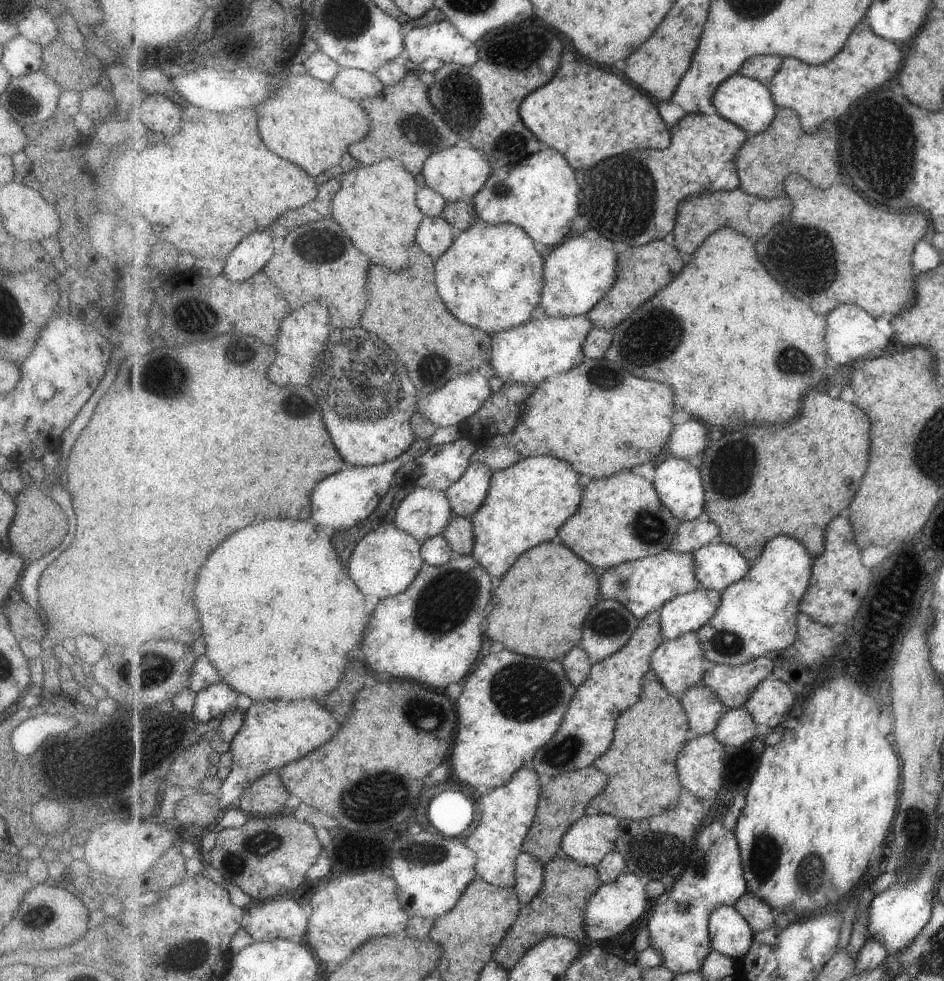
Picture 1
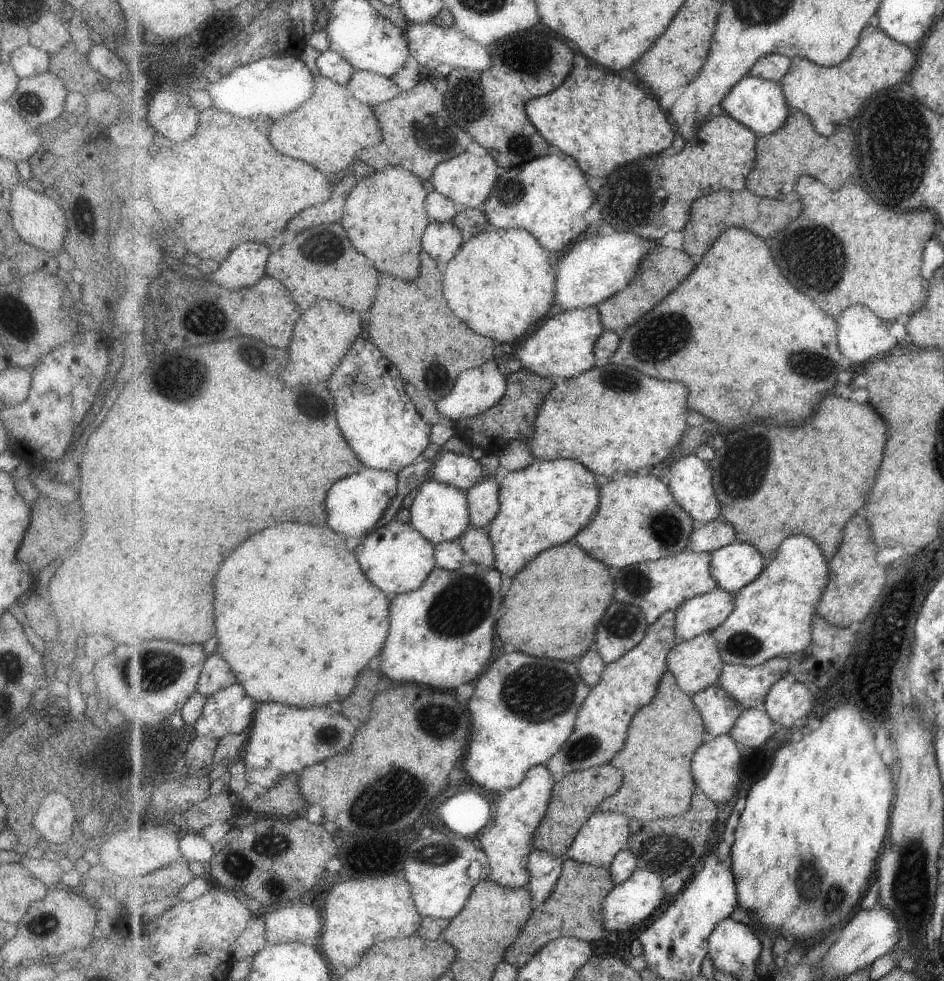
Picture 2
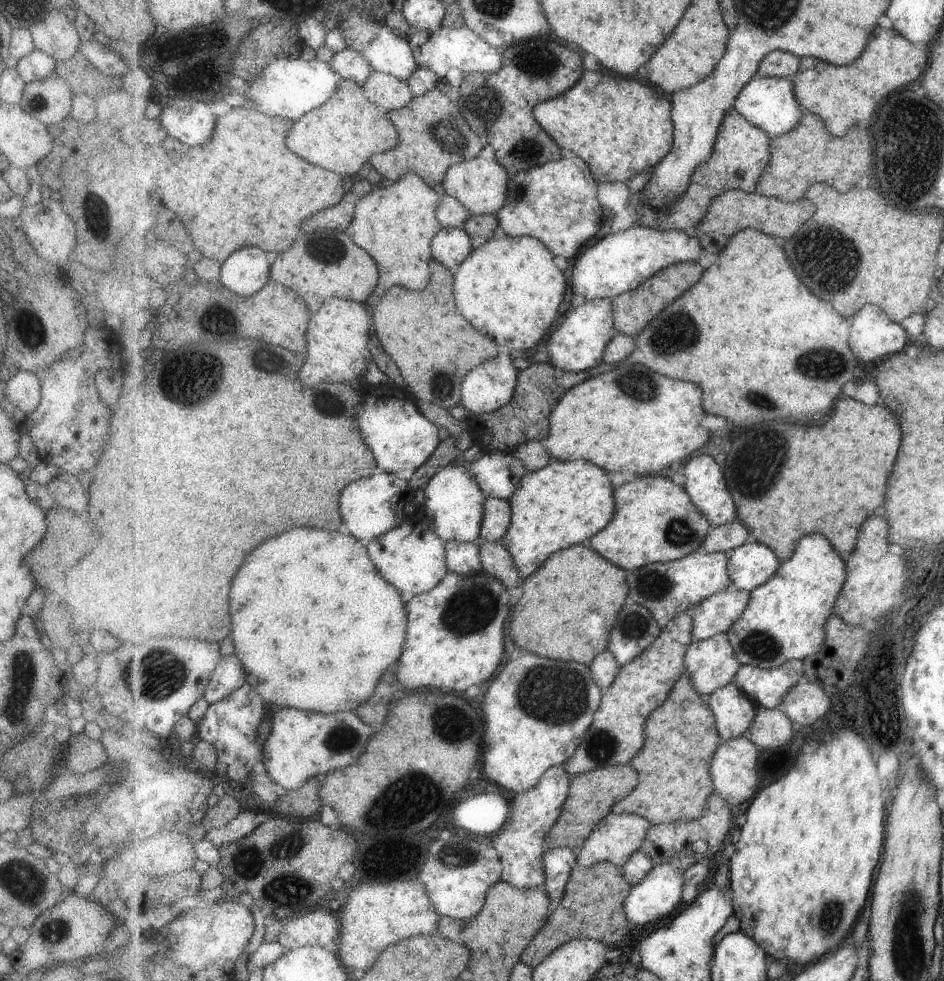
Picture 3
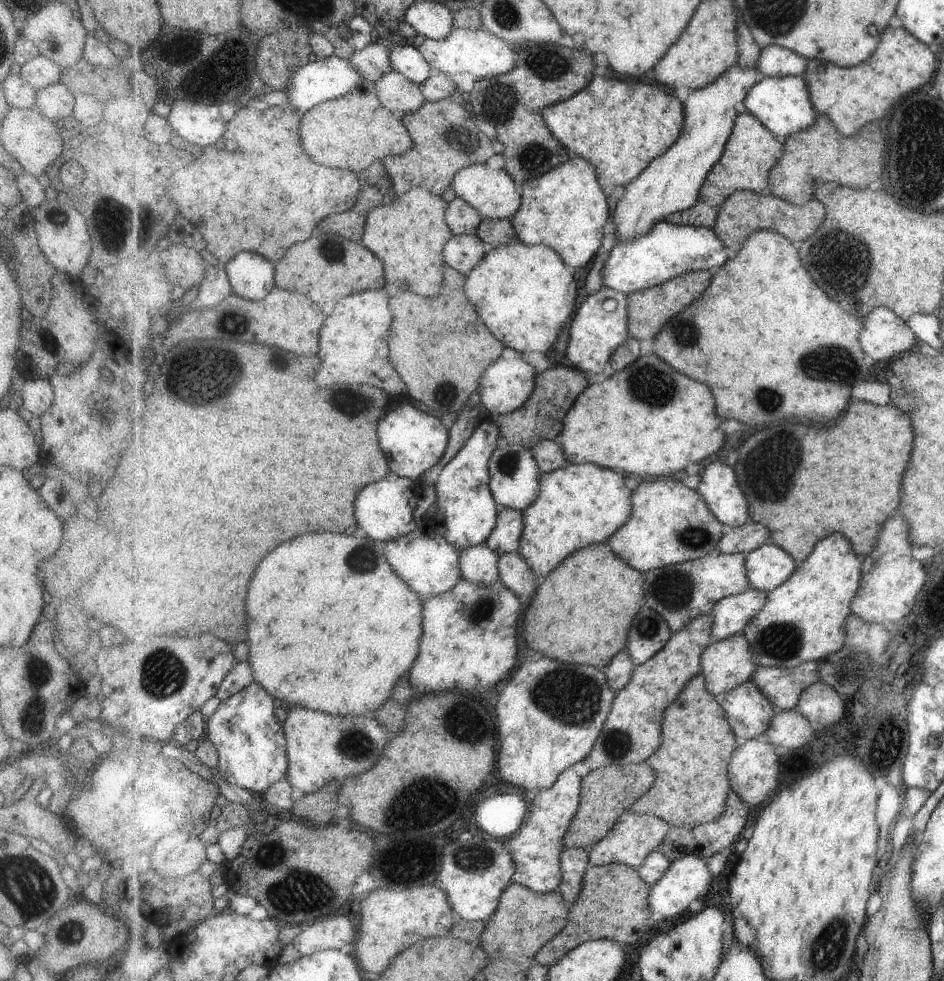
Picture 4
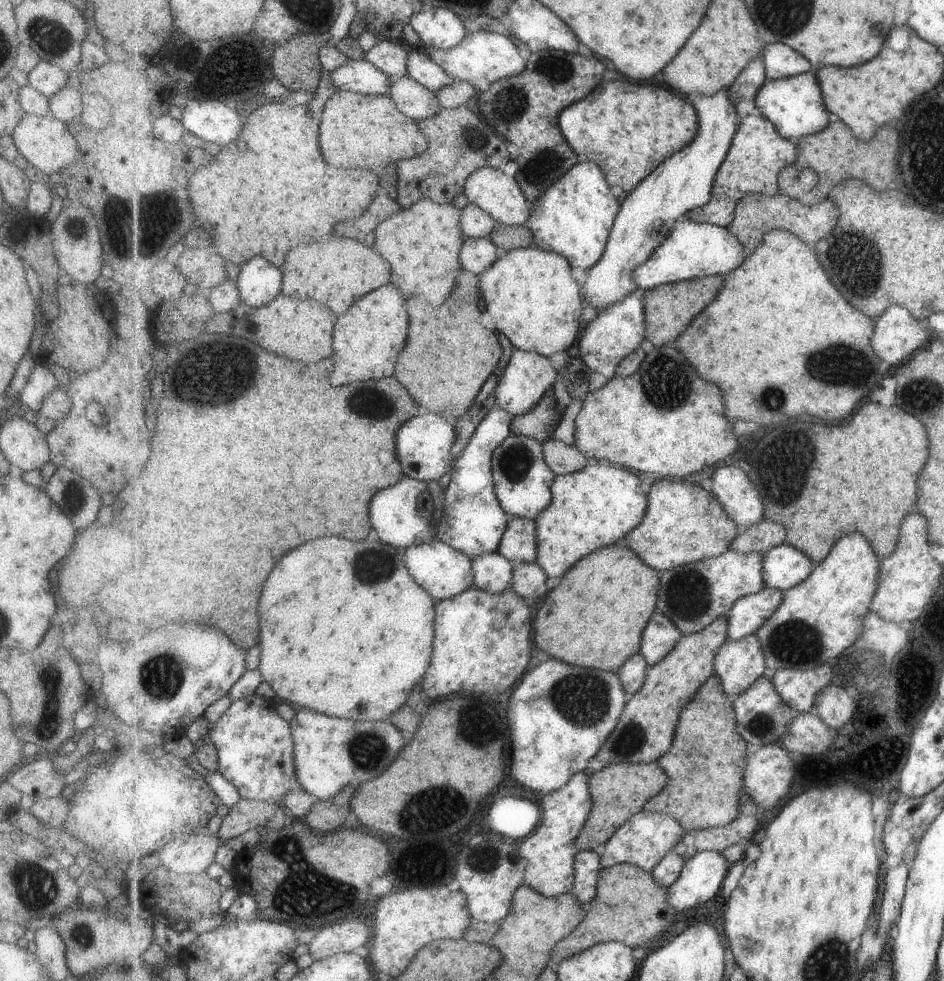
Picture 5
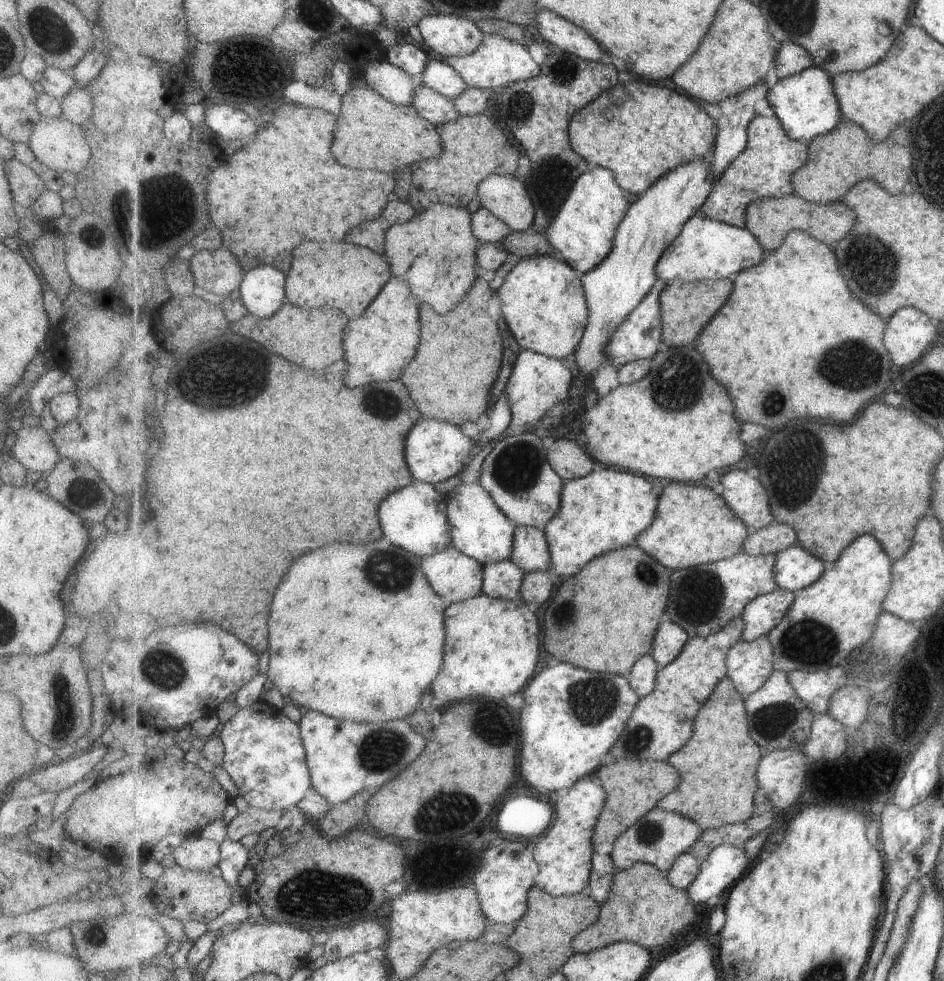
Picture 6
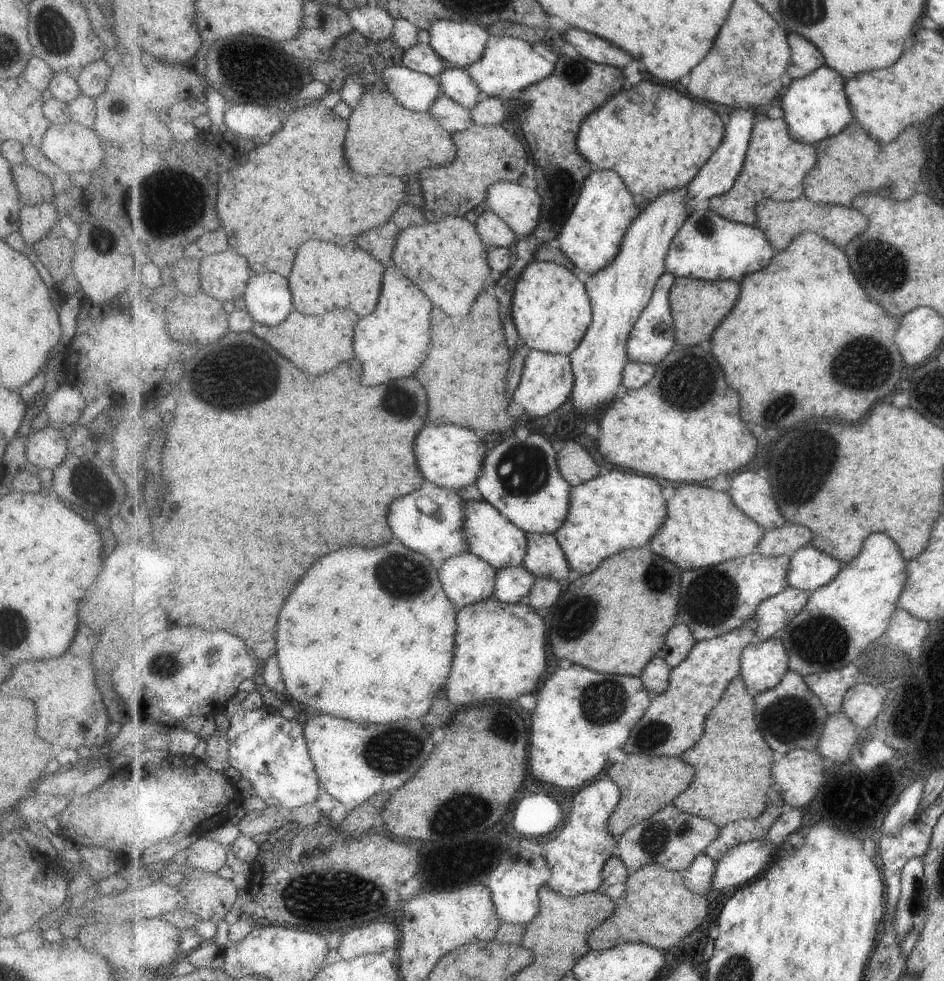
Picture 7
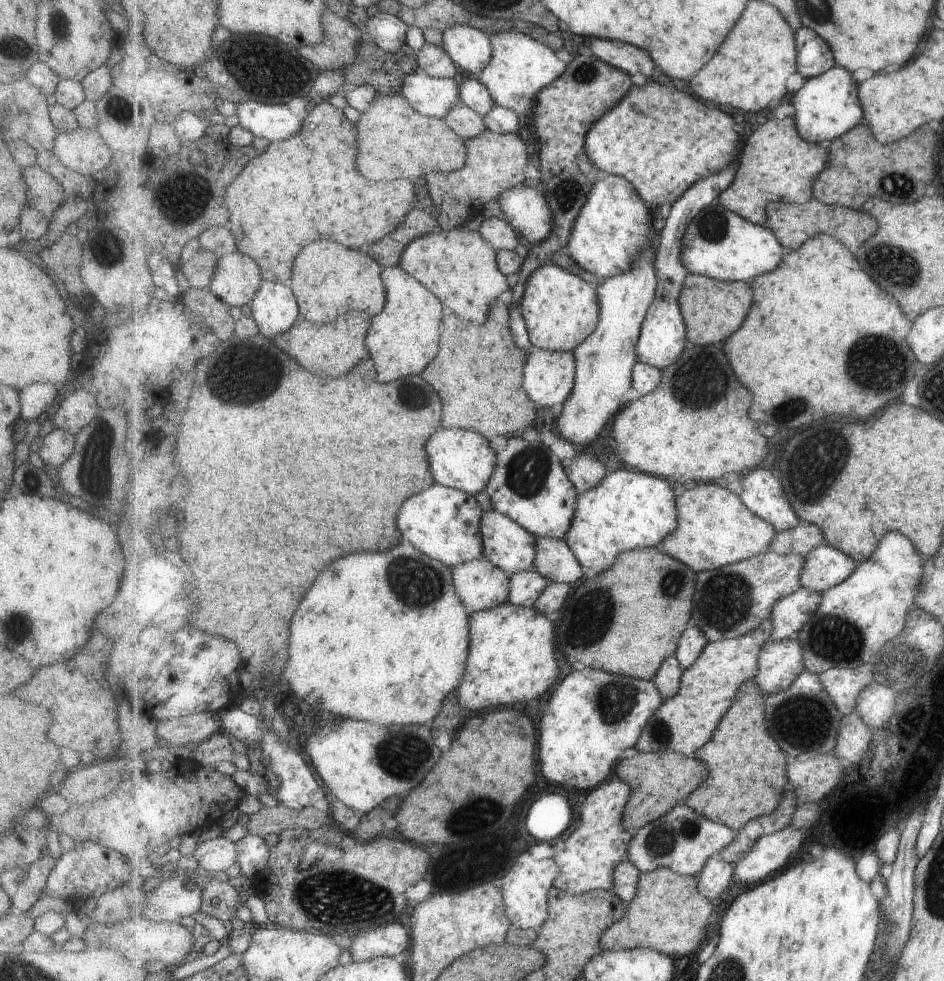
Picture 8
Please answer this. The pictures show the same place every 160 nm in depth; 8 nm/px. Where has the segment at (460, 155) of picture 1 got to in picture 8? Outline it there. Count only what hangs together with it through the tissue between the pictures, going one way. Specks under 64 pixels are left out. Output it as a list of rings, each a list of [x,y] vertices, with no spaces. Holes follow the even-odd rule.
[[[517,186],[502,192],[497,200],[507,221],[516,228],[524,241],[530,244],[543,242],[554,230],[554,212],[541,188]]]

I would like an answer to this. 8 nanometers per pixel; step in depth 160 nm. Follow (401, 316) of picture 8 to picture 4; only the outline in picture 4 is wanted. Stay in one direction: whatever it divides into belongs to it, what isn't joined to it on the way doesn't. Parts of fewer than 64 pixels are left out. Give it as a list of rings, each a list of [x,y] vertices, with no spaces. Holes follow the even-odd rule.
[[[369,290],[369,292],[357,294],[357,296],[347,296],[339,304],[335,304],[333,312],[327,315],[329,318],[326,318],[326,322],[322,326],[322,364],[319,368],[321,372],[317,372],[321,388],[333,386],[333,384],[357,383],[385,389],[398,399],[409,396],[408,386],[389,360],[389,332],[391,332],[391,324],[393,324],[393,312],[389,308],[389,300],[391,300],[391,296],[385,290]]]

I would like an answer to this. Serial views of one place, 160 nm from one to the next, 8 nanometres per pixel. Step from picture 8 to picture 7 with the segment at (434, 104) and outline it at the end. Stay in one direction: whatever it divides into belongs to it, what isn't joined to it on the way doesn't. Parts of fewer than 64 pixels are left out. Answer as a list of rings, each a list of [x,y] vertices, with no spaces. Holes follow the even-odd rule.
[[[403,66],[387,67],[383,78],[387,90],[408,109],[429,112],[442,92],[438,77],[432,77]]]

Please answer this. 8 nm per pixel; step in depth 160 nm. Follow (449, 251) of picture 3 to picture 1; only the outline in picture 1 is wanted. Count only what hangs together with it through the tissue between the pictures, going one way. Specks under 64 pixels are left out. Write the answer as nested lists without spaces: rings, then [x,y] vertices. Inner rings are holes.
[[[425,217],[416,234],[419,248],[428,252],[435,260],[439,260],[452,247],[457,232],[445,217]]]

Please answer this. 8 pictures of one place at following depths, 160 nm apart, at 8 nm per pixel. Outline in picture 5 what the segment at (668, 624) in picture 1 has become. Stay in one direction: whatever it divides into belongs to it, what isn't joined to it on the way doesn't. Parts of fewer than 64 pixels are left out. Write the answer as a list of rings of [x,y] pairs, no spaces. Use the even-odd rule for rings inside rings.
[[[765,586],[757,594],[735,602],[730,616],[729,638],[741,640],[758,630],[777,612],[786,598],[785,592]]]

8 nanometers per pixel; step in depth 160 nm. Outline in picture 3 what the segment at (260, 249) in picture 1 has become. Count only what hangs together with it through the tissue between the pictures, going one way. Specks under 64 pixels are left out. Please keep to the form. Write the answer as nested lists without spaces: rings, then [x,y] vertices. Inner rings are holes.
[[[241,248],[222,264],[220,282],[244,297],[257,294],[271,281],[267,254],[259,248]]]

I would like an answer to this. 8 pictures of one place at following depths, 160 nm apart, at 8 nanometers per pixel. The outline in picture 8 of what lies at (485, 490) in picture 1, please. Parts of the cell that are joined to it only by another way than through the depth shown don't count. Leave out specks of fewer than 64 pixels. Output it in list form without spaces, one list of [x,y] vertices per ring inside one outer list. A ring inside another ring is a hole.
[[[538,537],[535,570],[551,582],[576,586],[589,574],[565,539]]]

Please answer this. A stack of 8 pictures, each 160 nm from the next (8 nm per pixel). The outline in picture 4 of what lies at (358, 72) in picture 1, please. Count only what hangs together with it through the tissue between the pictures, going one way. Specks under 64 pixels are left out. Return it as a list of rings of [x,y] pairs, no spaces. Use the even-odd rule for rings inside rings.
[[[393,70],[383,75],[375,83],[383,106],[388,111],[398,115],[417,112],[428,101],[421,90],[420,84],[414,83],[405,73]]]

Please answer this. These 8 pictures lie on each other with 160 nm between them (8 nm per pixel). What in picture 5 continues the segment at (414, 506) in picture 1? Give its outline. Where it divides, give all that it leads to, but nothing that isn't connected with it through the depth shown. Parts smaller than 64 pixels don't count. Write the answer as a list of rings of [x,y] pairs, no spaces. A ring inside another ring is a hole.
[[[499,406],[493,407],[487,418],[477,427],[464,452],[457,458],[451,472],[450,485],[444,494],[445,513],[442,520],[446,521],[438,530],[439,538],[453,548],[467,553],[472,559],[498,550],[513,517],[502,507],[496,495],[492,468],[494,450],[513,433],[513,419],[506,410]]]

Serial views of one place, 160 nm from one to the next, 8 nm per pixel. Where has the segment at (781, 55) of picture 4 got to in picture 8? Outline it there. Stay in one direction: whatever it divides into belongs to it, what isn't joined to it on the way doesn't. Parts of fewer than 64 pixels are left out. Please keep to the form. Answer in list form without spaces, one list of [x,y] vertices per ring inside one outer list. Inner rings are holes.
[[[802,26],[796,32],[798,44],[798,72],[810,79],[837,66],[836,58],[829,43],[812,28]]]

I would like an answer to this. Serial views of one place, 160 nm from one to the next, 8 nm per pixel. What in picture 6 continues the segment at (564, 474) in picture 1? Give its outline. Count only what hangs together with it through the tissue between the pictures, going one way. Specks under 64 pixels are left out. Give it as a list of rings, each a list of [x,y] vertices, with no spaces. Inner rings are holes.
[[[605,468],[597,472],[593,471],[583,478],[565,481],[562,507],[545,530],[552,552],[550,572],[554,576],[561,574],[563,576],[575,576],[577,572],[581,572],[587,566],[587,562],[601,556],[603,552],[631,546],[641,536],[641,532],[646,531],[654,523],[658,514],[660,496],[653,492],[653,484],[645,476],[639,476],[639,473],[632,474],[631,472]]]

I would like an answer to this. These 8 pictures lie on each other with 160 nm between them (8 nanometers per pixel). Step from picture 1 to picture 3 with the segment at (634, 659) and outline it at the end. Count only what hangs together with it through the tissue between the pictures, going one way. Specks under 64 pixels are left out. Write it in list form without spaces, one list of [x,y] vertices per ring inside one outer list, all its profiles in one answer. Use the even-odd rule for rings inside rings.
[[[682,612],[671,620],[643,654],[622,665],[614,683],[605,690],[594,723],[589,727],[589,732],[583,735],[579,750],[564,764],[571,776],[601,767],[629,765],[633,756],[643,748],[647,740],[645,722],[656,708],[665,704],[675,683],[687,672],[685,657],[694,643],[694,624],[694,612]]]

